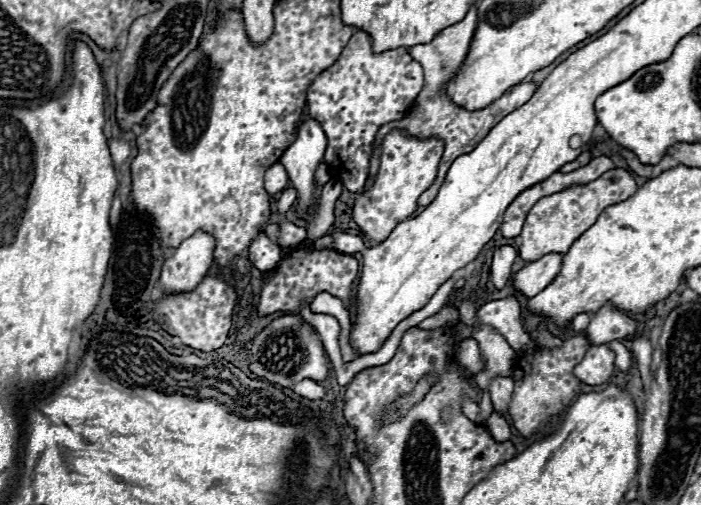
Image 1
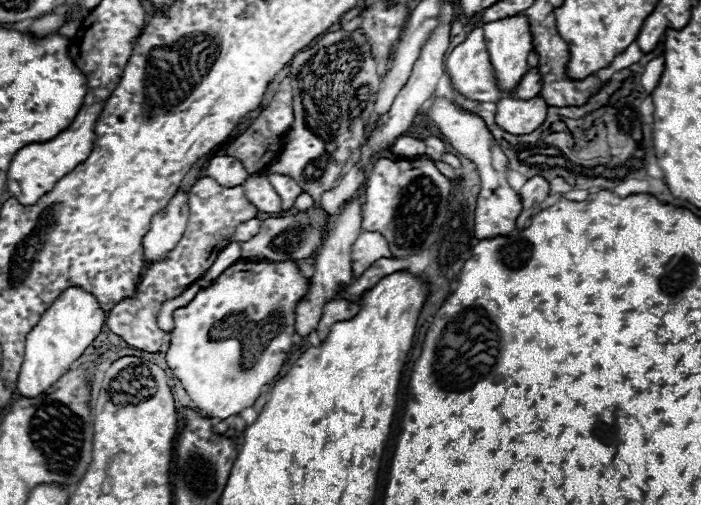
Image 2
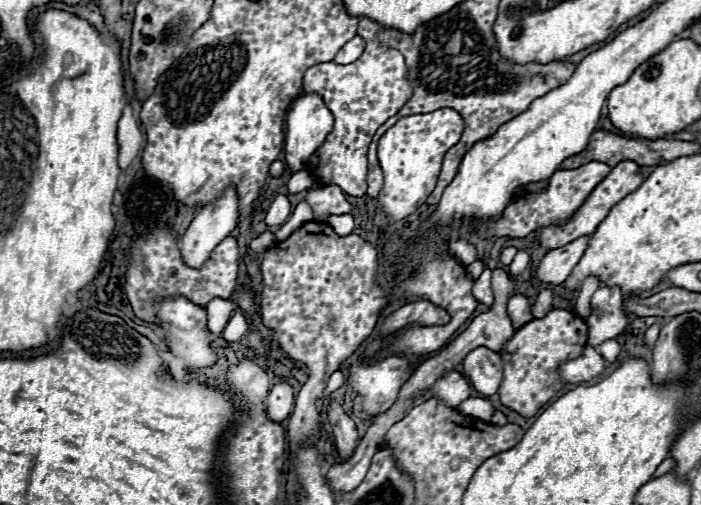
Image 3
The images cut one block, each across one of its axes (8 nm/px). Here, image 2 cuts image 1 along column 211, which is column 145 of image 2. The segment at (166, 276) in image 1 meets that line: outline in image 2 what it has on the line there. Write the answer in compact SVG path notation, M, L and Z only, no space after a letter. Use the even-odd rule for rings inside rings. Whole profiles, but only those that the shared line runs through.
M176 192L176 196L168 202L168 206L152 218L150 230L142 240L146 268L156 260L164 260L164 256L172 252L172 248L176 248L178 240L186 232L188 214L190 214L188 196Z

